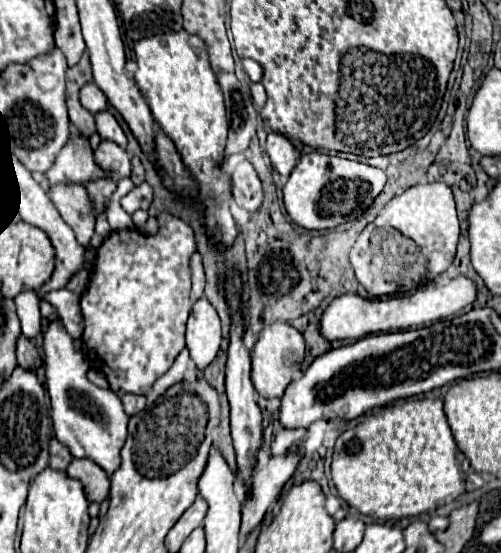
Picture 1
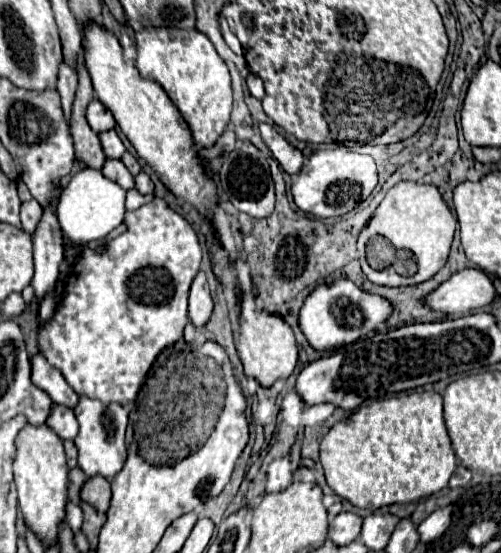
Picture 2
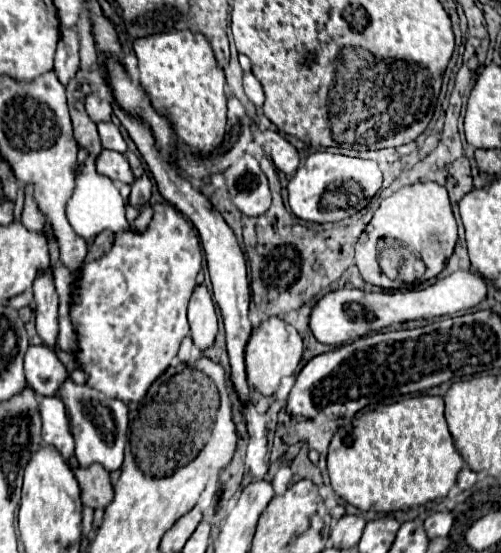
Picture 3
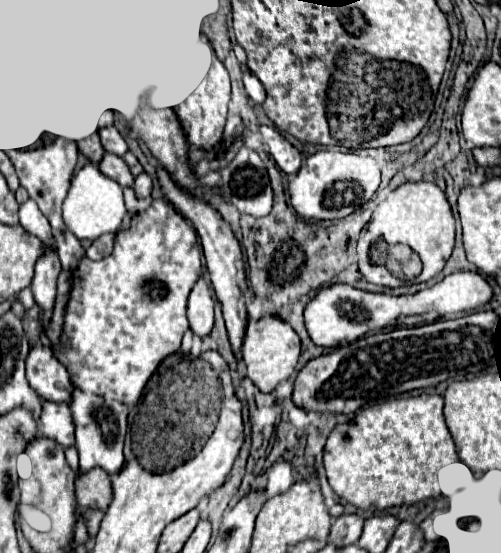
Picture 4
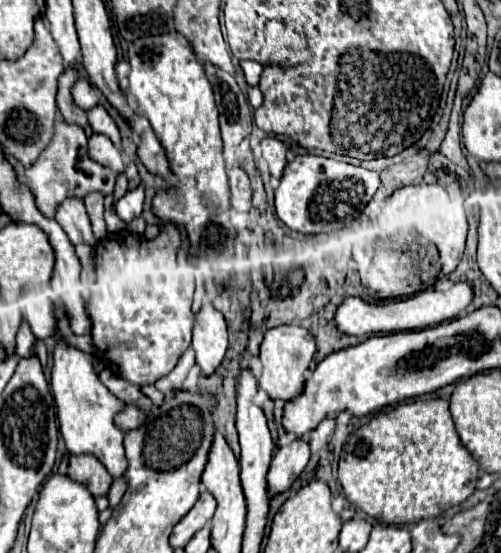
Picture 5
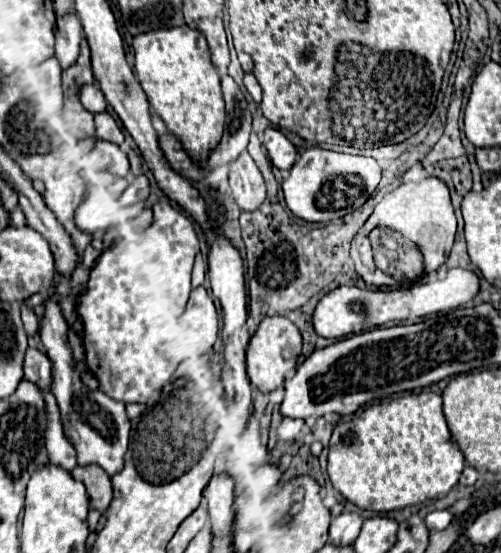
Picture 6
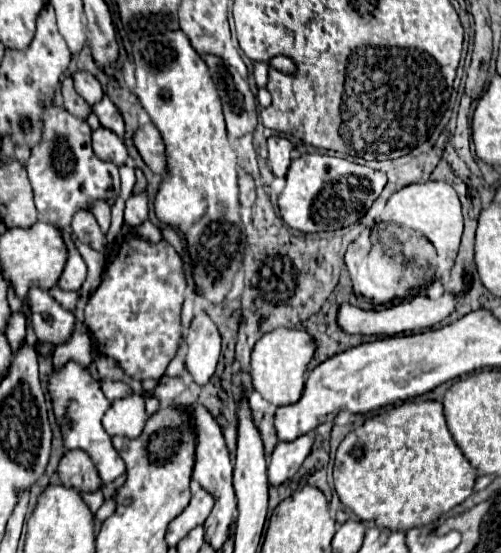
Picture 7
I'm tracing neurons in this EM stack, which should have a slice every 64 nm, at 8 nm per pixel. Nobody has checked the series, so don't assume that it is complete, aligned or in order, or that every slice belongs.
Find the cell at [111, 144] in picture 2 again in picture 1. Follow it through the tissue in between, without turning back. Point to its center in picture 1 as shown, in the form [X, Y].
[109, 128]

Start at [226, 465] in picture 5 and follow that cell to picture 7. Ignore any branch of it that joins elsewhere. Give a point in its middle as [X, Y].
[214, 471]

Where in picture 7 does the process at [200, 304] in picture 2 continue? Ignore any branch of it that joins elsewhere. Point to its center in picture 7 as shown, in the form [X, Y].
[204, 342]

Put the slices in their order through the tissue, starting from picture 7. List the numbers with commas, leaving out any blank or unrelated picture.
7, 5, 1, 6, 3, 4, 2

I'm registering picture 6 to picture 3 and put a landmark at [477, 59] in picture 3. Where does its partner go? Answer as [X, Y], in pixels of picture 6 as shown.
[475, 54]

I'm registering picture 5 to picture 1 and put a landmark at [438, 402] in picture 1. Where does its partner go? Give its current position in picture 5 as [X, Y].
[444, 401]

